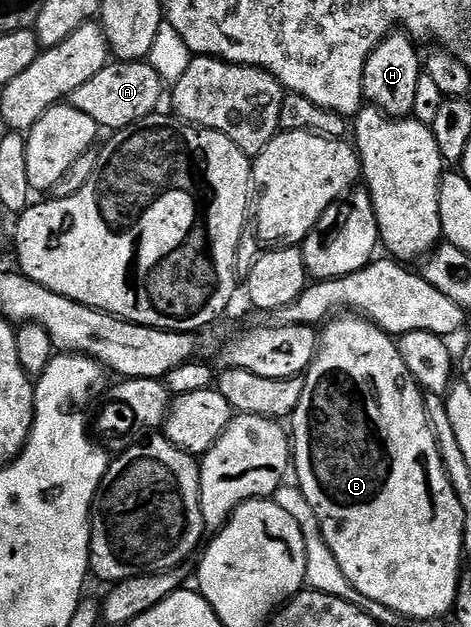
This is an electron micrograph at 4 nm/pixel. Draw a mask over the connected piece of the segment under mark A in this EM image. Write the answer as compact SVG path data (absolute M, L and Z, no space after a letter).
M149 60L120 61L106 65L100 75L92 75L88 83L76 87L68 98L68 103L76 111L84 111L103 130L117 131L151 116L162 101L162 77L151 67Z

